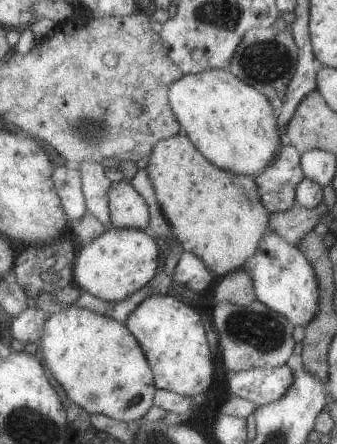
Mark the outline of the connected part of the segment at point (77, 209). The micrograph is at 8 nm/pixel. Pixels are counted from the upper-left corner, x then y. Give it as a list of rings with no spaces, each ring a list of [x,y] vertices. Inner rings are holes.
[[[73,165],[55,167],[52,174],[57,194],[69,219],[78,220],[88,212],[80,170]]]

